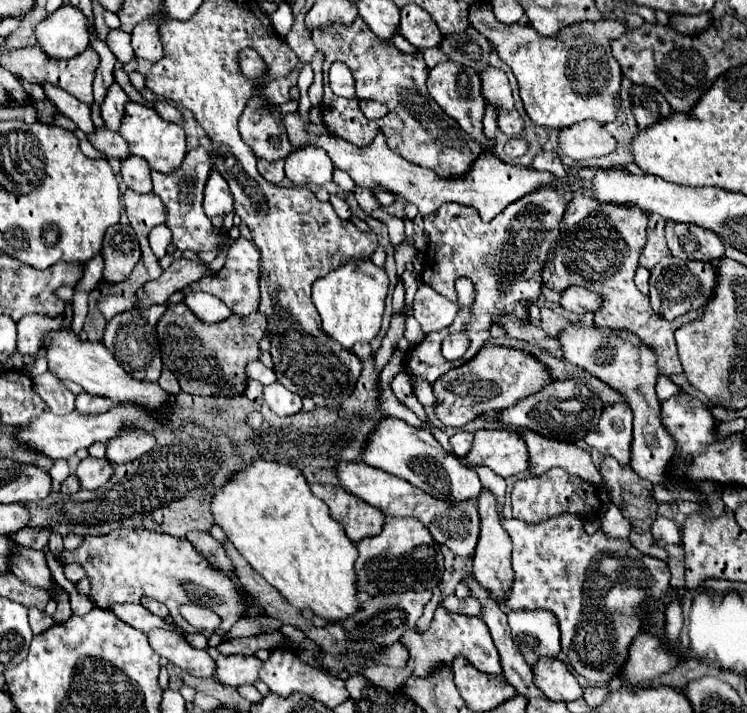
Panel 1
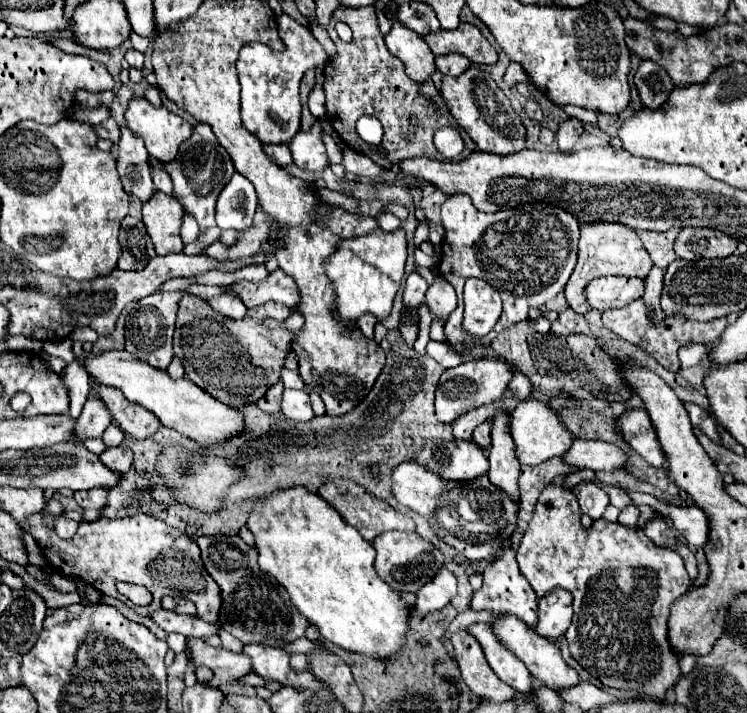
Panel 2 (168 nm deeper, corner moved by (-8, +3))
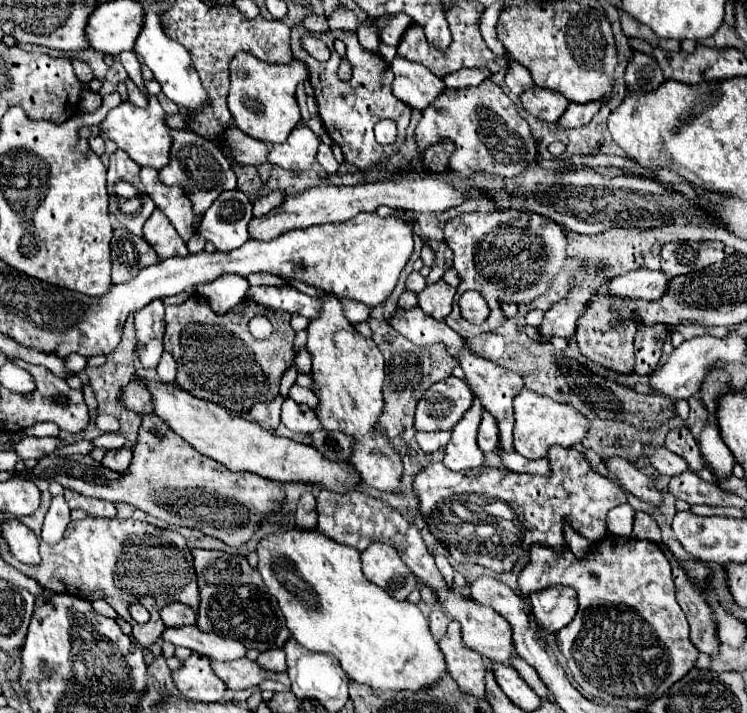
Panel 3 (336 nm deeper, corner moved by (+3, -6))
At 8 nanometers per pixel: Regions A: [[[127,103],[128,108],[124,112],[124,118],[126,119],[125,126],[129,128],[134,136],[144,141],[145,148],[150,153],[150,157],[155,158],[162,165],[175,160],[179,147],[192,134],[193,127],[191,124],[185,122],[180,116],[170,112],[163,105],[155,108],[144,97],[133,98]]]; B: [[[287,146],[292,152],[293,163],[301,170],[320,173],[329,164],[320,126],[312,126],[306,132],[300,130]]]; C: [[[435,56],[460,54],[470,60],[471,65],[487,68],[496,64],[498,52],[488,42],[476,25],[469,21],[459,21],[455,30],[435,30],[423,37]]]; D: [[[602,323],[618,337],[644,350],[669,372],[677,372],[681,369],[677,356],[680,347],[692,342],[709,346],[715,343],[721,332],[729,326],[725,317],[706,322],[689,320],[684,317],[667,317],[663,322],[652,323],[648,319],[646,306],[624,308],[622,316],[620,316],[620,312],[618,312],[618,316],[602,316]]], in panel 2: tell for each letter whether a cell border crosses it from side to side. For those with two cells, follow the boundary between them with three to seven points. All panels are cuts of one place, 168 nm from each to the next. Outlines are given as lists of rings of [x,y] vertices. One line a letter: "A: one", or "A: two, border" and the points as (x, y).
A: one
B: one
C: one
D: one

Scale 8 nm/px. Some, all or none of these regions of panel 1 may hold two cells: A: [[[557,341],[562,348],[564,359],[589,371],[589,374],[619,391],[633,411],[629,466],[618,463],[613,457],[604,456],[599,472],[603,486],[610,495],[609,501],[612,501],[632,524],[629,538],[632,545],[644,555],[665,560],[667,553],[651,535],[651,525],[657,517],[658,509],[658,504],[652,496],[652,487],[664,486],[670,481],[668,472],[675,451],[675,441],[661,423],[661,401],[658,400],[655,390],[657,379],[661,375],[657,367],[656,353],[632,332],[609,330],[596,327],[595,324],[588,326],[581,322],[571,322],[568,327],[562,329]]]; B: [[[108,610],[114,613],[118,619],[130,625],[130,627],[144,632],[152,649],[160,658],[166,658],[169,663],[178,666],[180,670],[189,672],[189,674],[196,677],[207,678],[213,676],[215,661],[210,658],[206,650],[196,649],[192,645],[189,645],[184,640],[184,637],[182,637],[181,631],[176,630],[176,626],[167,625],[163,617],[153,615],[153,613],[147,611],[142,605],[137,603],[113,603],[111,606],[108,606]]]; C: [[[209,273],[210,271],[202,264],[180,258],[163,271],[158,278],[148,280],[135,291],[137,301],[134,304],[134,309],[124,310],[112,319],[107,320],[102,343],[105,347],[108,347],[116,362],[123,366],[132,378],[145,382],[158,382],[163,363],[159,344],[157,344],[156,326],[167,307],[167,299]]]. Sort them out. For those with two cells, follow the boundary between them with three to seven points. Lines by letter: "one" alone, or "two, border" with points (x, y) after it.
A: two, border (629, 465), (637, 474), (653, 484)
B: two, border (175, 630), (155, 627), (145, 634)
C: two, border (166, 304), (151, 304), (141, 309), (134, 309)

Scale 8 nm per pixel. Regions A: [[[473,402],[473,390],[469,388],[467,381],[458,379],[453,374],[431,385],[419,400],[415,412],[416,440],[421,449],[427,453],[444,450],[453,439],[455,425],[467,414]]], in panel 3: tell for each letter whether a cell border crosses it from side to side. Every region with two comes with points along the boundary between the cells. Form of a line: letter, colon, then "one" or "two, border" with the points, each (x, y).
A: two, border (417, 431), (449, 429), (452, 431)

